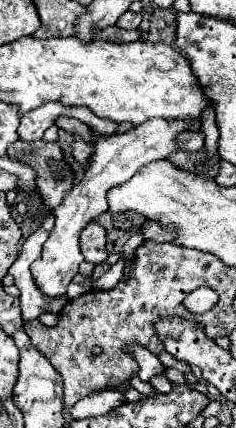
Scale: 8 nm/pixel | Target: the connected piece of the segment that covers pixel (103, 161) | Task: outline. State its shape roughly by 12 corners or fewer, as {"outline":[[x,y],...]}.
{"outline":[[149,119],[97,139],[85,177],[53,209],[31,265],[43,297],[65,295],[81,229],[107,191],[179,149],[183,121]]}

